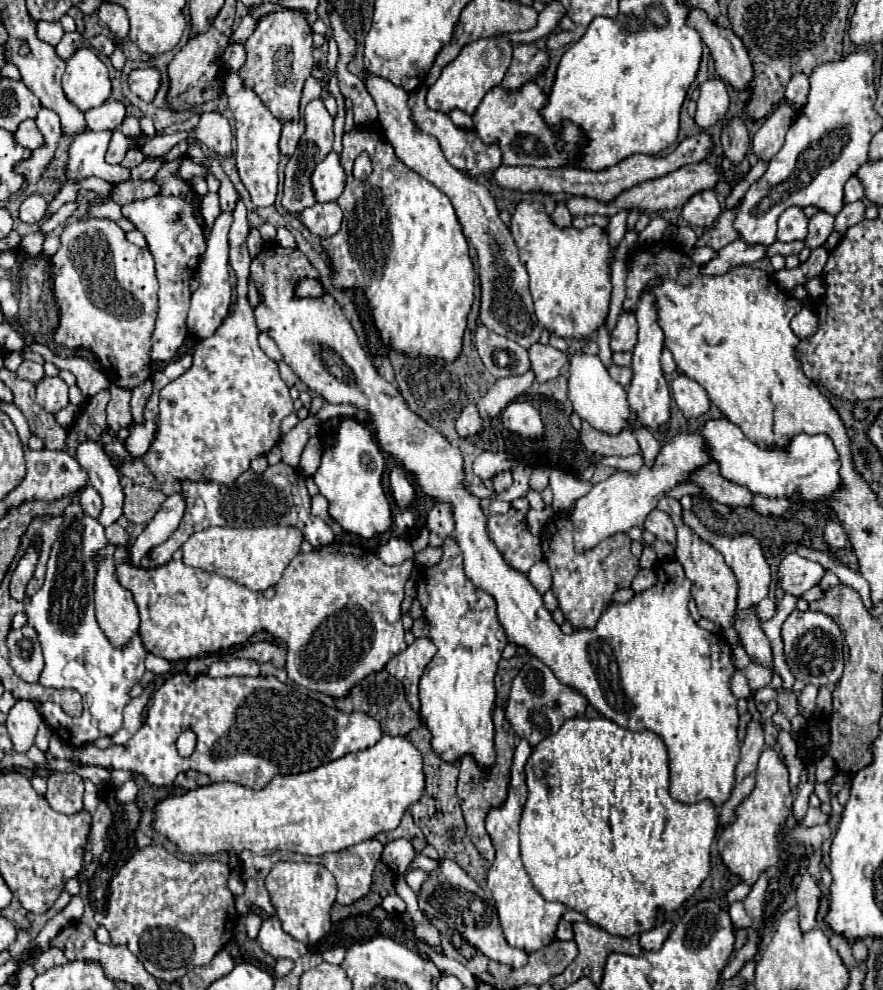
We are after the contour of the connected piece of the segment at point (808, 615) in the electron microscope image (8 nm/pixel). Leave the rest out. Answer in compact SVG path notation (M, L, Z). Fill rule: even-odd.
M793 610L783 624L781 636L785 644L787 664L797 680L803 680L805 684L815 684L817 688L839 682L843 674L843 634L831 616L811 610Z

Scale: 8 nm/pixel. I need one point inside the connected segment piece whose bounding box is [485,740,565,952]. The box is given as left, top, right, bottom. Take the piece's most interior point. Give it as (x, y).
(528, 921)

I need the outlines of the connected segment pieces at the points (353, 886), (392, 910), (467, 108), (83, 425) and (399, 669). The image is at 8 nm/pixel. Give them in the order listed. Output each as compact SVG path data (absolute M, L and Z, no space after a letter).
M371 838L335 854L323 854L321 864L337 880L337 902L353 904L371 890L373 868L381 858L381 842Z
M397 894L387 896L381 906L383 906L389 914L401 914L401 912L405 912L405 904L403 904L403 900L401 900Z
M481 38L463 46L461 54L443 68L439 80L433 86L429 86L427 106L431 110L439 110L445 114L453 108L473 114L479 102L485 98L485 94L501 84L509 68L509 62L511 62L511 44L505 38Z
M101 390L99 394L91 396L87 400L87 406L85 406L85 410L77 422L77 430L73 430L73 428L67 430L67 450L65 452L69 456L75 458L77 446L85 440L95 440L99 446L103 446L101 436L109 432L107 418L105 418L105 406L107 406L109 398L111 398L109 390Z
M417 638L407 650L399 652L389 660L385 666L389 674L399 678L407 690L407 700L411 702L411 708L419 712L419 678L425 670L425 666L431 662L431 658L437 654L435 644L429 638Z

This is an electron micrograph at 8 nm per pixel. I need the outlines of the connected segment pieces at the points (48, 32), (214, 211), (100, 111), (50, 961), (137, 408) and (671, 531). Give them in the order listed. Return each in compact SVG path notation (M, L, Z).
M37 22L37 36L39 36L39 40L49 42L51 46L55 47L59 44L59 40L61 40L63 35L64 30L60 22Z
M209 192L207 196L203 196L201 202L203 202L201 214L203 214L203 222L205 222L205 224L203 224L203 238L207 240L211 228L213 228L213 224L215 224L215 220L217 220L217 216L221 214L221 210L219 210L219 198L217 198L217 194L213 194L213 192Z
M105 102L85 112L87 130L117 130L125 118L123 102Z
M47 948L45 952L41 952L37 958L35 958L35 964L33 964L33 968L37 970L37 974L43 974L43 972L47 972L49 968L53 968L53 966L59 966L59 964L67 964L67 958L65 958L65 954L59 950L59 948Z
M147 380L147 382L139 384L137 388L133 388L133 390L131 390L131 394L133 394L133 396L131 396L133 420L135 420L137 424L143 424L143 422L145 422L145 416L143 416L143 412L145 412L145 404L147 404L147 400L149 400L151 392L153 392L151 380Z
M653 510L647 516L645 530L649 530L659 540L665 540L665 542L675 544L675 526L673 526L671 518L665 512L661 512L661 510Z

